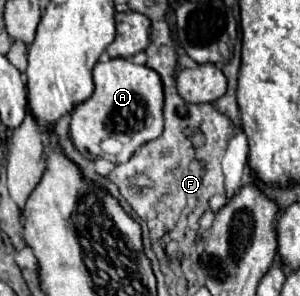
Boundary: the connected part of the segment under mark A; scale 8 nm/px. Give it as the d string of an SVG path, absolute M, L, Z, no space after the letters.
M113 58L107 62L97 62L97 66L93 68L93 82L95 82L93 96L83 104L75 106L71 112L71 140L75 148L89 160L103 156L115 164L121 164L123 160L119 156L103 154L99 148L99 142L107 134L123 134L119 136L123 144L121 154L127 156L129 160L139 146L147 144L149 140L157 138L163 132L161 78L155 70L147 66L137 66L127 58Z

